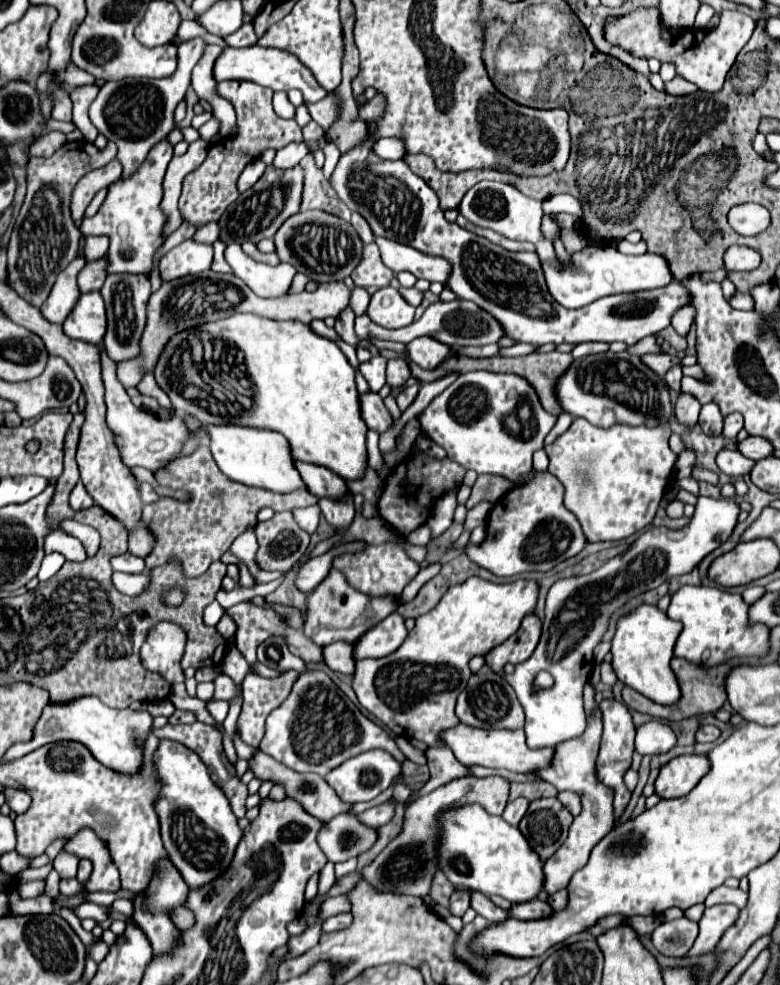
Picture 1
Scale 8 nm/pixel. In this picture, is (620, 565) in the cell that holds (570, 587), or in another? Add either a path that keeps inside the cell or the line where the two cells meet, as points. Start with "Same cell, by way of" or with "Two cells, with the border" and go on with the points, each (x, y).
Same cell, by way of (595, 576)

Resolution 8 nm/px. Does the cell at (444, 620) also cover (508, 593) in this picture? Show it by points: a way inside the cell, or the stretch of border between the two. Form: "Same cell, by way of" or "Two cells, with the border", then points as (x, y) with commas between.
Same cell, by way of (473, 596)

